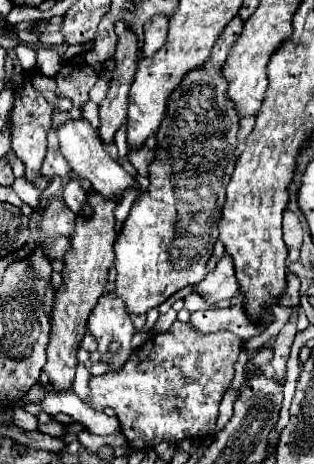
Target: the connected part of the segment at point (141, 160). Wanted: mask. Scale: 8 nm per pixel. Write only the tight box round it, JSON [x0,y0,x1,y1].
[128,136,156,176]

